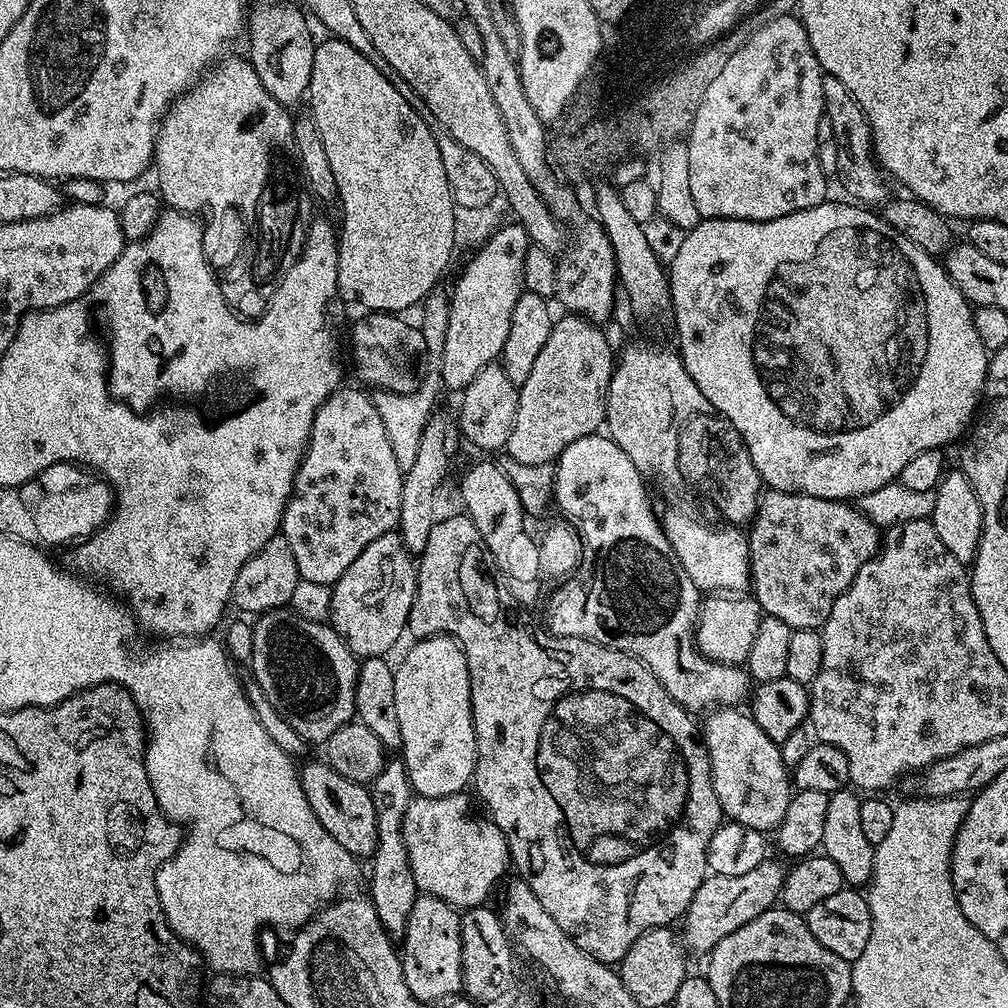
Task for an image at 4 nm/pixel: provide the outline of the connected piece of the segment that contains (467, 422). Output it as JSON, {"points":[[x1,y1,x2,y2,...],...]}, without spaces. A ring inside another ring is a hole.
{"points":[[493,362,482,366,478,374,474,374,474,382,470,382,462,390,464,396,460,400,458,423,460,435,476,448,481,448,481,453,492,454,507,449,510,430,514,430,514,418,518,414,518,398,520,390,517,384,510,382,510,374,506,374,503,363]]}

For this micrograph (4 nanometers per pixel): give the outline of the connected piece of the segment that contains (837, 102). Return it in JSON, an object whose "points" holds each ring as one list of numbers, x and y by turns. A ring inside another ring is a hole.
{"points":[[825,75,822,82,822,98,824,99,824,119,830,122,834,130,834,142,838,142,838,180,844,183,844,188,849,192,851,199,861,206,883,205,889,199,889,177,883,168,876,163,876,154,872,151,872,131,868,125,866,114,862,106,846,90,846,85,838,82,838,78]]}

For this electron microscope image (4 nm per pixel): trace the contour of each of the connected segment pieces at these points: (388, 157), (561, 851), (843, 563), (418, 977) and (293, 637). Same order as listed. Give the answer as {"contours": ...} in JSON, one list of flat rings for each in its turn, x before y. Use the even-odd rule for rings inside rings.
{"contours":[[[327,38,319,41,314,50,314,66,310,70,310,82,308,83,307,103,314,118,314,126,318,135,322,137,322,146,326,150,326,162,330,162,330,170,334,174,336,183,336,196,340,200,340,224,338,220,338,243,340,253,338,254,338,293,339,299,348,304,361,304,364,310,369,313,390,312,393,314,407,313,407,308,412,308,421,303,426,296,441,282,440,275,448,268,452,260,452,251,457,251,457,244,454,238,454,212,456,203,452,201,450,186,446,182,446,166,442,166,442,154,438,150,436,141,437,133,432,132,433,125,423,120,416,113,416,104,411,100,402,98,396,89,396,80,392,76,382,74,374,62,366,54,354,50,350,42]],[[459,514,460,516,448,516,437,519,436,525,430,530,430,538,426,542,426,550,419,553,418,567,416,569,416,593,414,594,414,602,410,606,410,618,408,619,407,635,416,640,425,640,427,636,442,636,449,635,452,639,460,643,466,654,466,662,468,663,468,677,470,678,470,702,472,703,472,721,474,722,474,734,476,735,476,774,474,777,474,789,478,795,484,799,484,804,488,807,487,815,492,823,498,826,498,830,502,830,502,834,508,843,508,855,514,868,517,868,519,879,528,883,530,890,534,890,534,895,538,897,538,902,542,902,542,906,546,906,546,911,550,913,550,918,554,918,554,922,558,922,558,926,562,926,562,930,566,930,566,934,570,934,570,938,574,938,574,942,578,942,578,946,582,946,582,950,586,950,586,954,590,954,594,958,598,958,604,964,613,966,619,965,623,960,626,950,630,950,632,943,637,940,642,933,651,928,666,928,675,925,675,920,679,921,681,917,687,913,690,902,694,898,694,894,698,890,698,886,702,886,704,877,709,875,708,871,708,847,710,846,710,838,714,838,714,834,720,828,722,821,725,819,724,811,720,808,718,802,718,794,714,794,714,782,712,781,712,767,710,766,710,758,708,757,708,746,702,739,701,729,694,721,693,713,687,712,678,702,674,702,674,698,670,698,670,694,662,686,662,682,658,682,658,678,648,669,641,660,636,660,633,656,628,656,624,652,619,652,613,648,607,648,601,644,596,644,593,640,583,640,582,638,574,638,573,636,554,636,551,632,540,628,536,624,532,624,531,611,525,610,516,603,516,599,510,594,510,590,506,586,506,582,500,577,498,566,494,562,494,558,490,554,490,550,484,545,482,534,478,530,478,526,474,526,474,522,467,514]],[[765,491,746,535,752,559,750,588,754,599,760,603,761,613,782,618,782,622,794,630,823,629,836,599,848,589,850,582,854,582,858,570,862,570,882,547,881,529,859,507,842,500,803,496,800,492]],[[423,894,417,895,402,937,402,959,406,986,422,1006,447,1001,462,988,461,913,451,904]],[[287,607,275,608,273,612,261,612,252,624,254,646,252,647,251,679,262,686,262,694,274,702,274,710,302,734,309,742,323,742,343,724,353,723,356,715,356,670,358,658,346,646,342,637,332,629,331,623,310,622]]]}

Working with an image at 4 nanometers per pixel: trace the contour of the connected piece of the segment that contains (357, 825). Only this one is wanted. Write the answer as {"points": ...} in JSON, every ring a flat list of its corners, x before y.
{"points":[[323,759,299,769,300,785,306,794,306,802,310,802,310,810,314,810,314,818,326,826,326,834,339,842,351,856,370,858,378,846,378,818,374,814,372,793,358,782,350,782,350,778,342,778]]}

